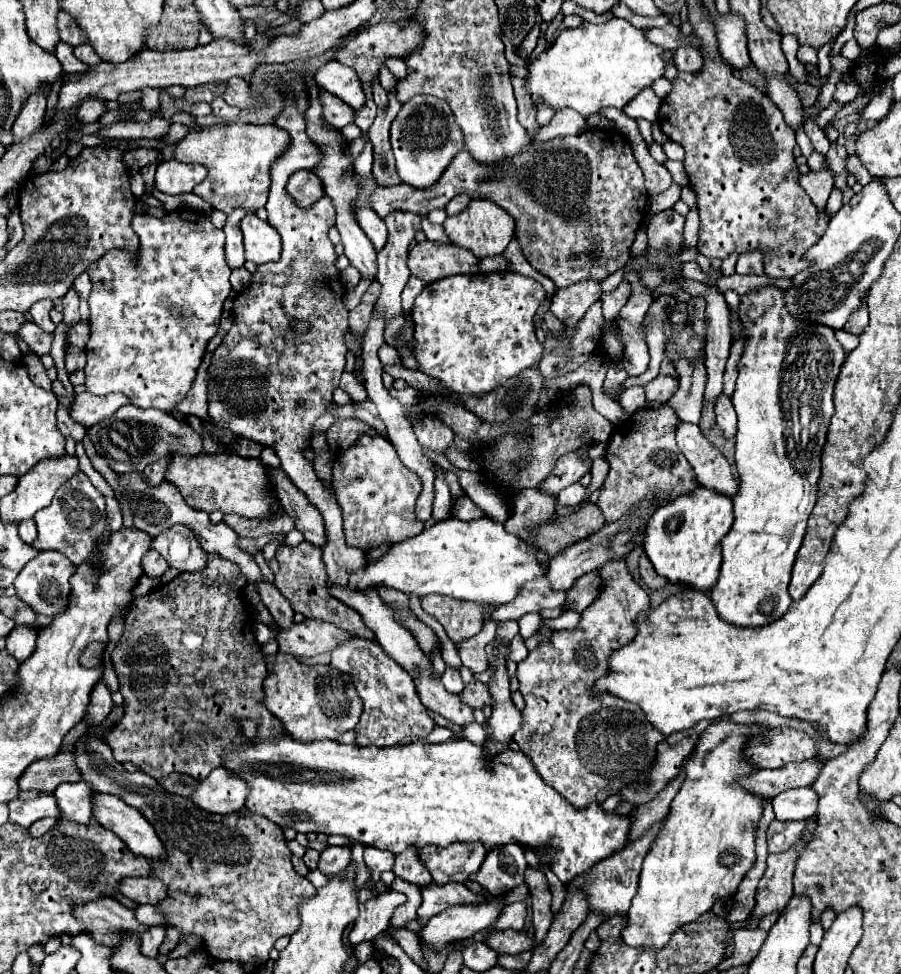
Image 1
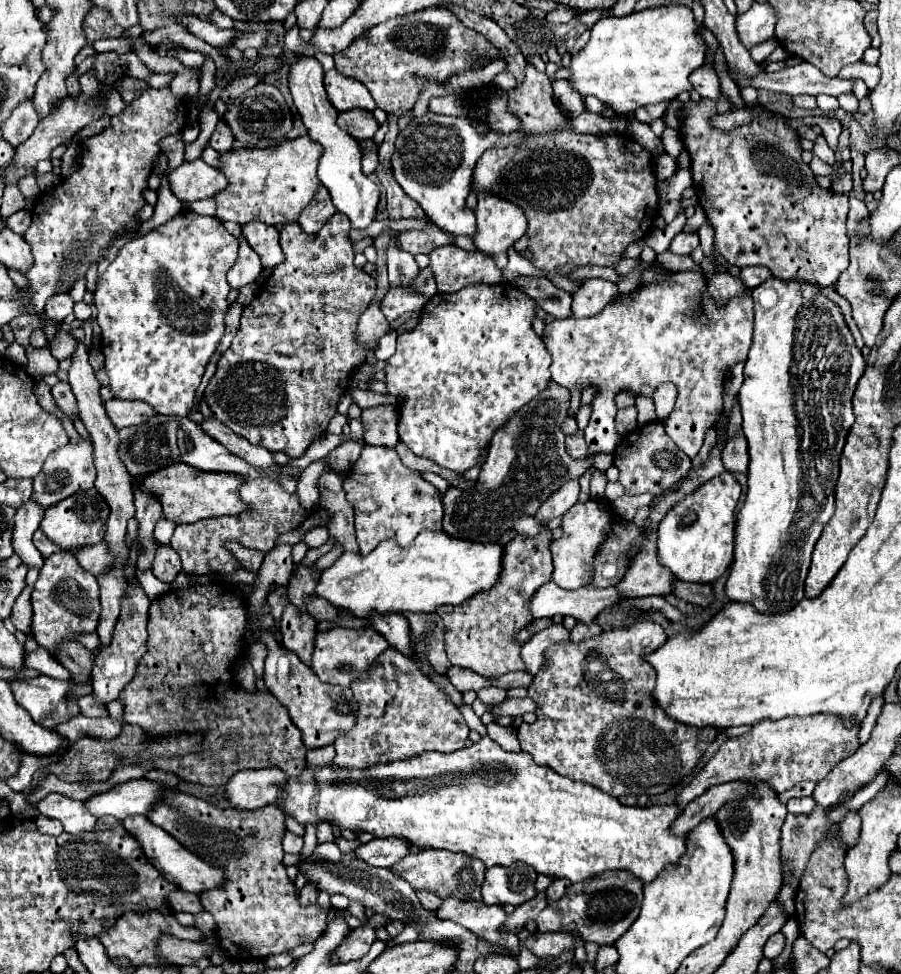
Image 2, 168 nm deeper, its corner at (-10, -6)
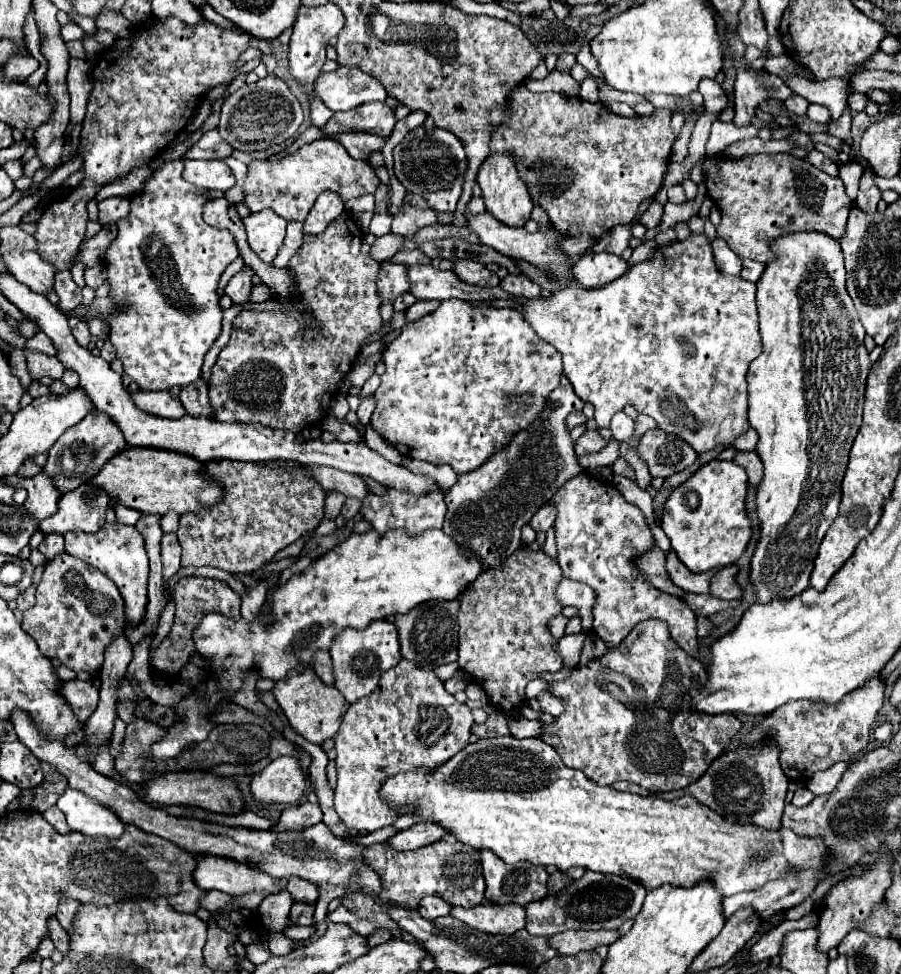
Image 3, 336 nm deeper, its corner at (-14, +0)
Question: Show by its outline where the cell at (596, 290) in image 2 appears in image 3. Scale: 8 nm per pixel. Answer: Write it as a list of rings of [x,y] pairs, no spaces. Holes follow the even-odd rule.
[[[584,254],[574,264],[574,278],[584,288],[598,288],[620,278],[626,270],[628,262],[616,254]]]

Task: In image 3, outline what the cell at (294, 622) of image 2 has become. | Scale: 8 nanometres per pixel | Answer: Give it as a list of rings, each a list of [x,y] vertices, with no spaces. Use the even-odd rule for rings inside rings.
[[[316,652],[314,656],[314,672],[322,678],[324,684],[334,686],[334,674],[332,674],[332,660],[328,652]]]

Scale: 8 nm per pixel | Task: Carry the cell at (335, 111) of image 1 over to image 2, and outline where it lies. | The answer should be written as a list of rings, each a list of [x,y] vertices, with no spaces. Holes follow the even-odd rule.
[[[359,108],[340,112],[337,116],[337,124],[343,130],[348,130],[356,140],[372,138],[374,132],[378,130],[378,124],[376,124],[372,112]]]

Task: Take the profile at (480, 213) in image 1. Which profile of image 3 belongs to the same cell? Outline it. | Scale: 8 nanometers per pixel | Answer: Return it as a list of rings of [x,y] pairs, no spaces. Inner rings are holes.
[[[490,152],[490,156],[484,160],[484,164],[478,170],[478,184],[482,188],[482,198],[486,202],[486,210],[502,220],[504,224],[524,226],[530,220],[532,214],[532,198],[528,192],[528,186],[524,180],[520,180],[514,158],[510,152]]]

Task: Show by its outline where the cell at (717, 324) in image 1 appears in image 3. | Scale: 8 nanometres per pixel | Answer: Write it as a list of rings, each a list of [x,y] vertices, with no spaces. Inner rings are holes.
[[[718,236],[718,238],[712,242],[712,248],[714,248],[716,266],[718,266],[722,272],[726,272],[726,274],[738,276],[738,274],[740,274],[740,268],[742,268],[740,258],[728,248],[728,244],[724,242],[724,238]]]

